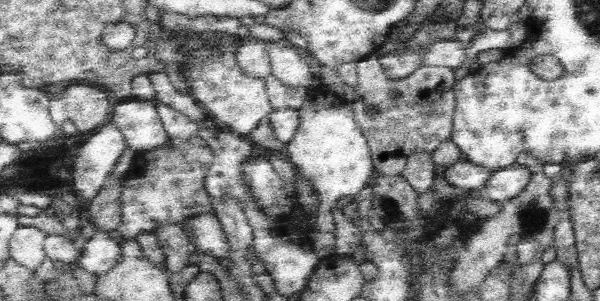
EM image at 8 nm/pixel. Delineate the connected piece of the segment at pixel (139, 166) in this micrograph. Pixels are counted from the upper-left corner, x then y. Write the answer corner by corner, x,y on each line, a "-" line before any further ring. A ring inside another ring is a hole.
192,136
182,140
169,139
162,148
135,153
129,170
123,175
122,216
117,230
124,239
136,238
141,232
150,232
164,223
182,223
190,216
196,216
203,212
212,211
211,200
213,199
206,191
204,184
206,173
211,165
213,156
212,149
198,136

